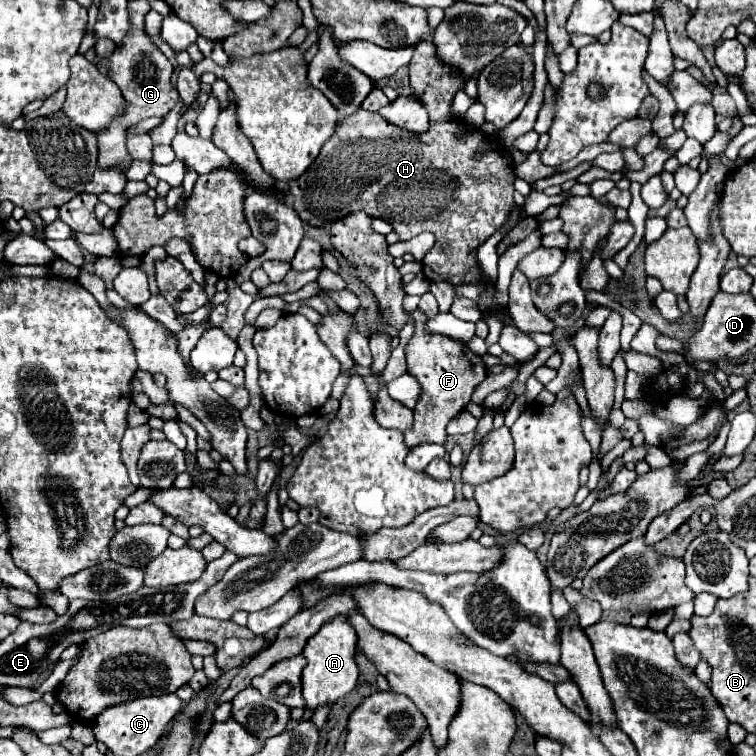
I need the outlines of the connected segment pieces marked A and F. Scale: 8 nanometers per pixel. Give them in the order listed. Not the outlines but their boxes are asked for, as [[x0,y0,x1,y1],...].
[[301,616,357,710],[405,310,487,450]]

